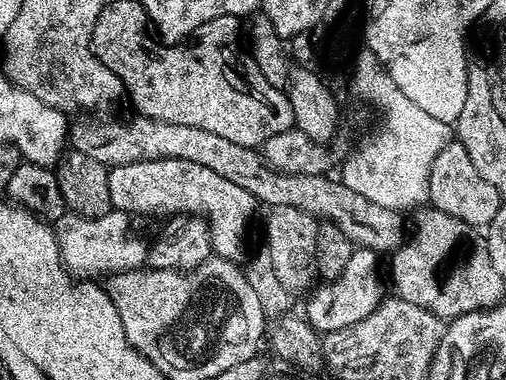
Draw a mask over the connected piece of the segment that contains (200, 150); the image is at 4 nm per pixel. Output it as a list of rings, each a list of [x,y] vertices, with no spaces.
[[[140,115],[134,118],[126,125],[74,124],[71,129],[72,146],[76,152],[91,155],[91,159],[99,159],[99,163],[110,167],[163,159],[199,163],[199,167],[211,167],[215,175],[231,179],[235,187],[243,187],[254,202],[261,204],[262,201],[265,207],[299,207],[299,211],[307,211],[322,222],[339,227],[343,235],[353,240],[354,246],[373,249],[379,255],[385,255],[392,254],[403,244],[402,214],[398,210],[381,207],[379,203],[371,203],[371,199],[363,199],[363,195],[351,191],[351,187],[344,185],[340,179],[333,178],[332,181],[329,177],[320,177],[322,174],[317,171],[280,173],[267,164],[256,148],[231,143],[231,139],[223,139],[212,131],[203,131],[203,127],[156,121]]]

